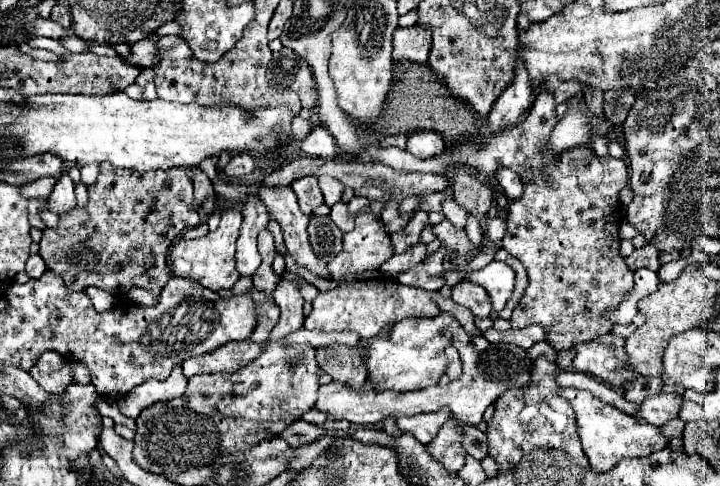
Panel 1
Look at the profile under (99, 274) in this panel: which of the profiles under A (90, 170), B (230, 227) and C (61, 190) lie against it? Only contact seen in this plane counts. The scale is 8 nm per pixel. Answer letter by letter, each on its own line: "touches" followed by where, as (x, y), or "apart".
A: touches (96, 178)
B: touches (168, 255)
C: touches (67, 212)

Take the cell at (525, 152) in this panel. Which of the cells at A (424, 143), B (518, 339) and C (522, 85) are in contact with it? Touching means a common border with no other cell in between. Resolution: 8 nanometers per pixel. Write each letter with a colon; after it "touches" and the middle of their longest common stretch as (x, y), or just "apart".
A: touches (427, 157)
B: touches (531, 325)
C: touches (520, 118)

